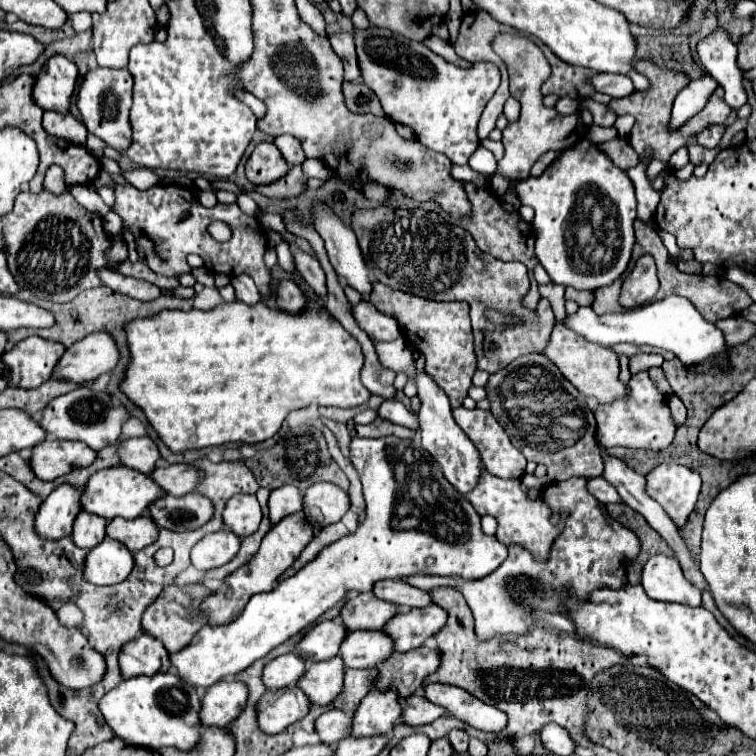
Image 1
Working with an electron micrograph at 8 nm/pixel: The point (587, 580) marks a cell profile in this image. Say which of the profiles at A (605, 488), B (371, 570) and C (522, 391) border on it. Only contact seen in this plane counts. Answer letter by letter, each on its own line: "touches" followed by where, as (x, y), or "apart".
A: touches (591, 493)
B: touches (493, 570)
C: touches (567, 478)

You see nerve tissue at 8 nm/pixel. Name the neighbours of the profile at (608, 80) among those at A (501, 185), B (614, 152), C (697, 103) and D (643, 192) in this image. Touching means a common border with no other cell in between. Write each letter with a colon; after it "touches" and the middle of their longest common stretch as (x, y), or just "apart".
A: apart
B: apart
C: apart
D: apart

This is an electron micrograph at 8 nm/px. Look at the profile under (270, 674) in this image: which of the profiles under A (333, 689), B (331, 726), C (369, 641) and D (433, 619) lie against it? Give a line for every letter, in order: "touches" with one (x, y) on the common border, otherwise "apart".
A: touches (303, 674)
B: apart
C: apart
D: apart

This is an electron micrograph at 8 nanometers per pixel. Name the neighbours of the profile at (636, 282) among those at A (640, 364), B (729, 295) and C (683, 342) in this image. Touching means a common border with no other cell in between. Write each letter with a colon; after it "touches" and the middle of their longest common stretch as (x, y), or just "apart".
A: apart
B: touches (651, 255)
C: touches (639, 306)

